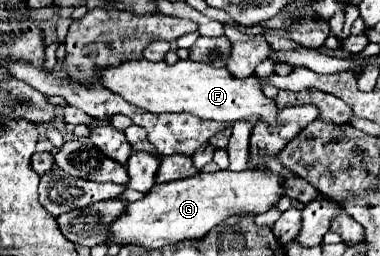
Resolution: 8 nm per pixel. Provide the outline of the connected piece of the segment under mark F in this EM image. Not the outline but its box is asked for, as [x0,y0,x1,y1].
[101,60,279,122]

